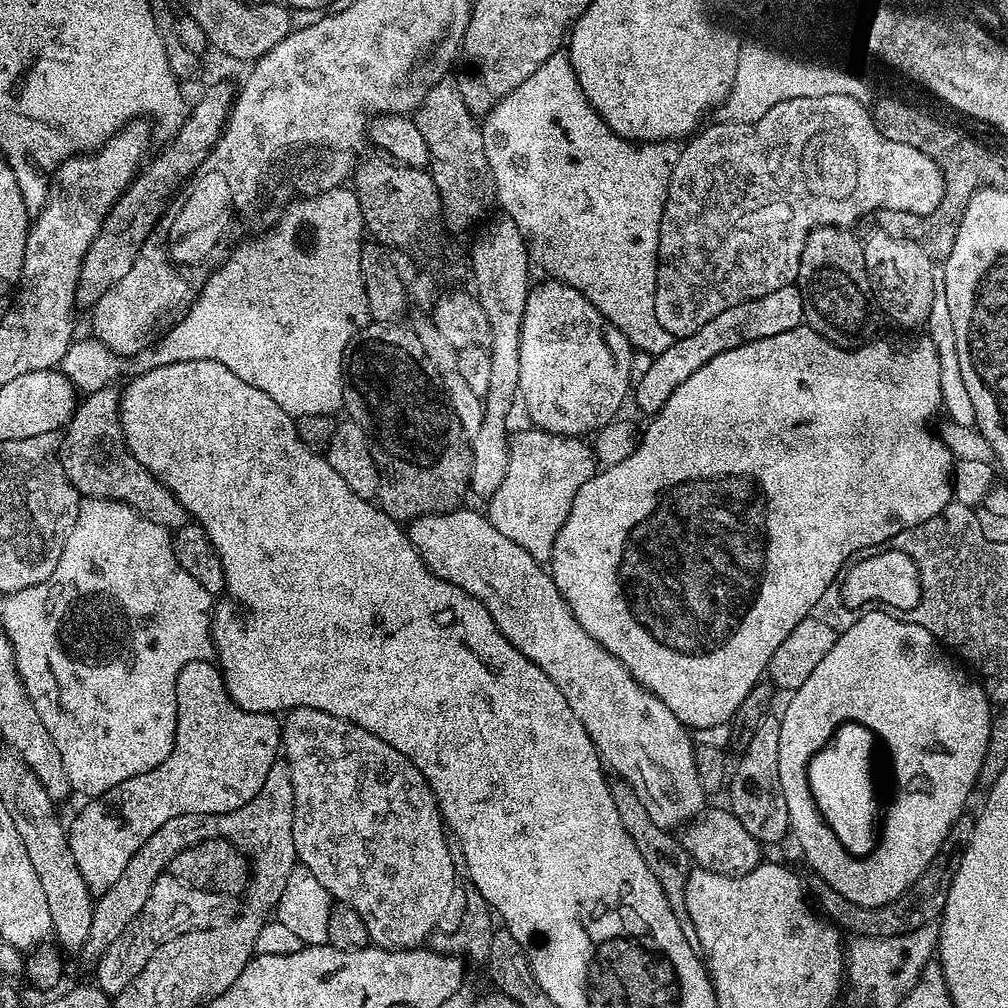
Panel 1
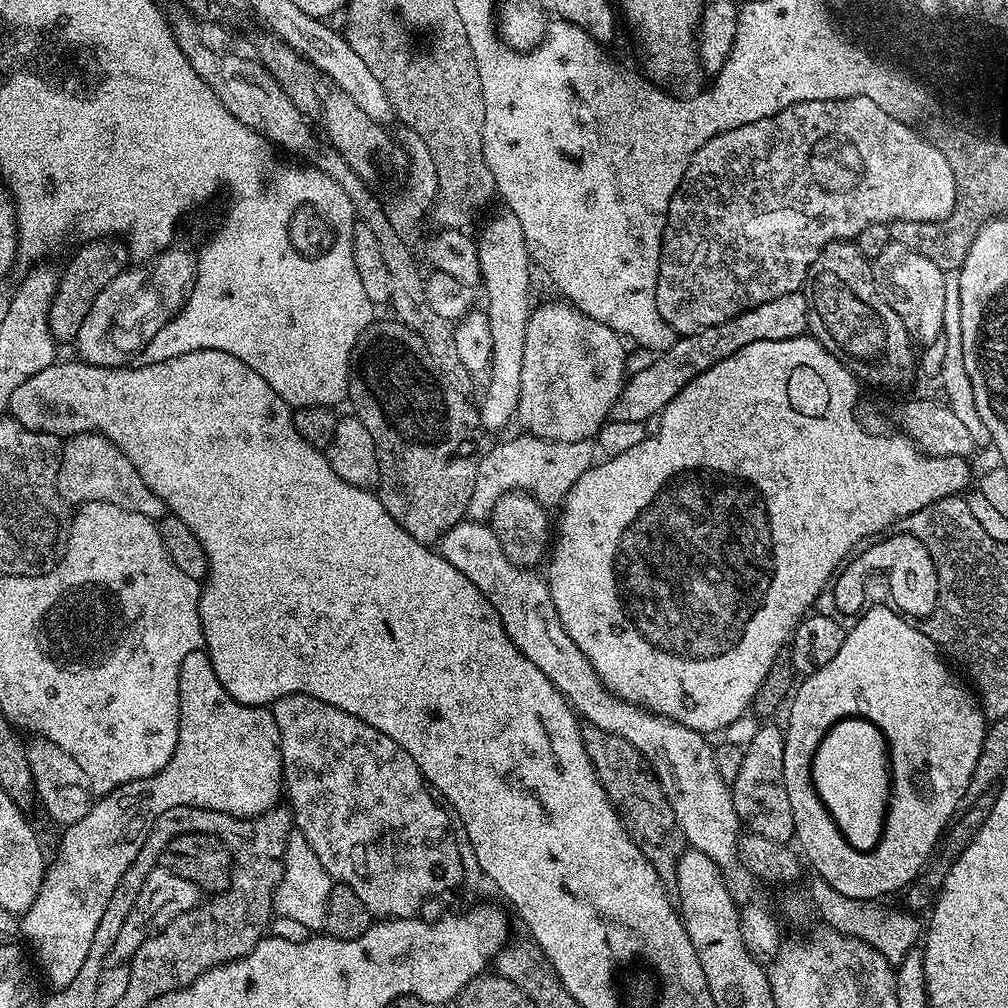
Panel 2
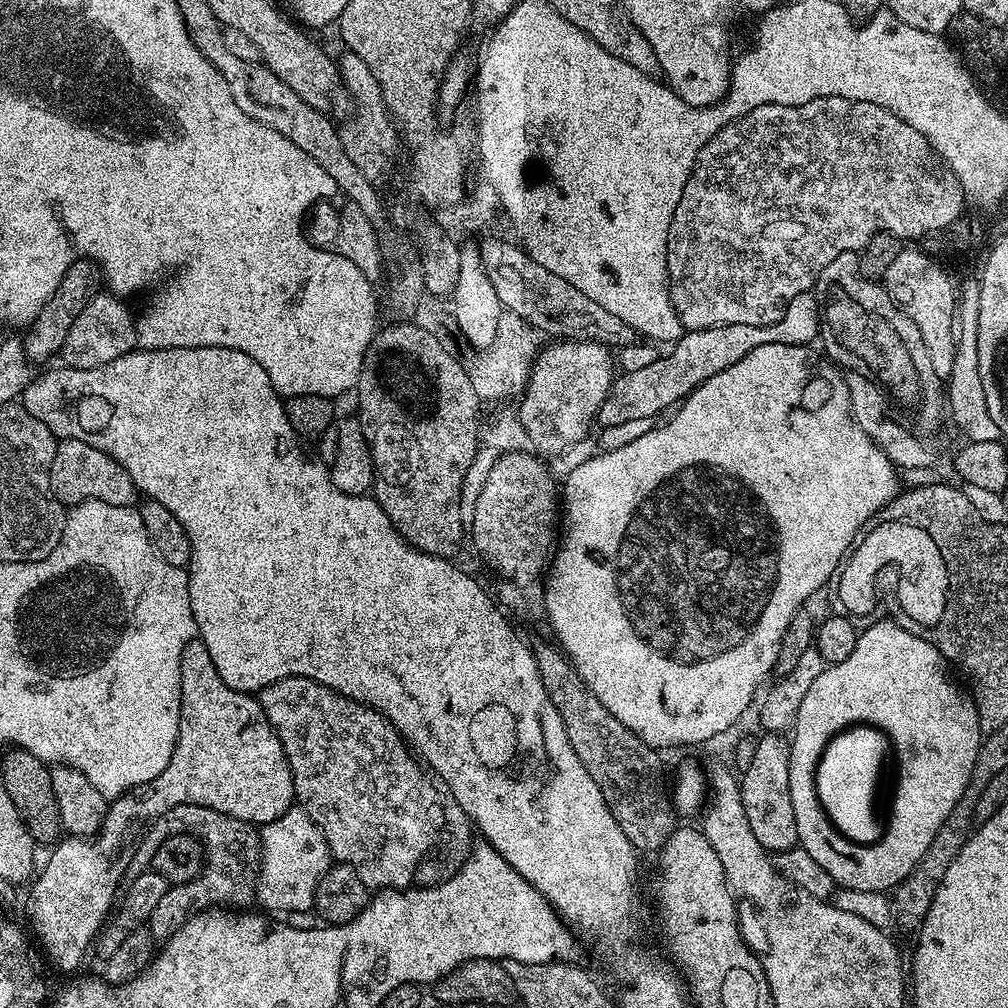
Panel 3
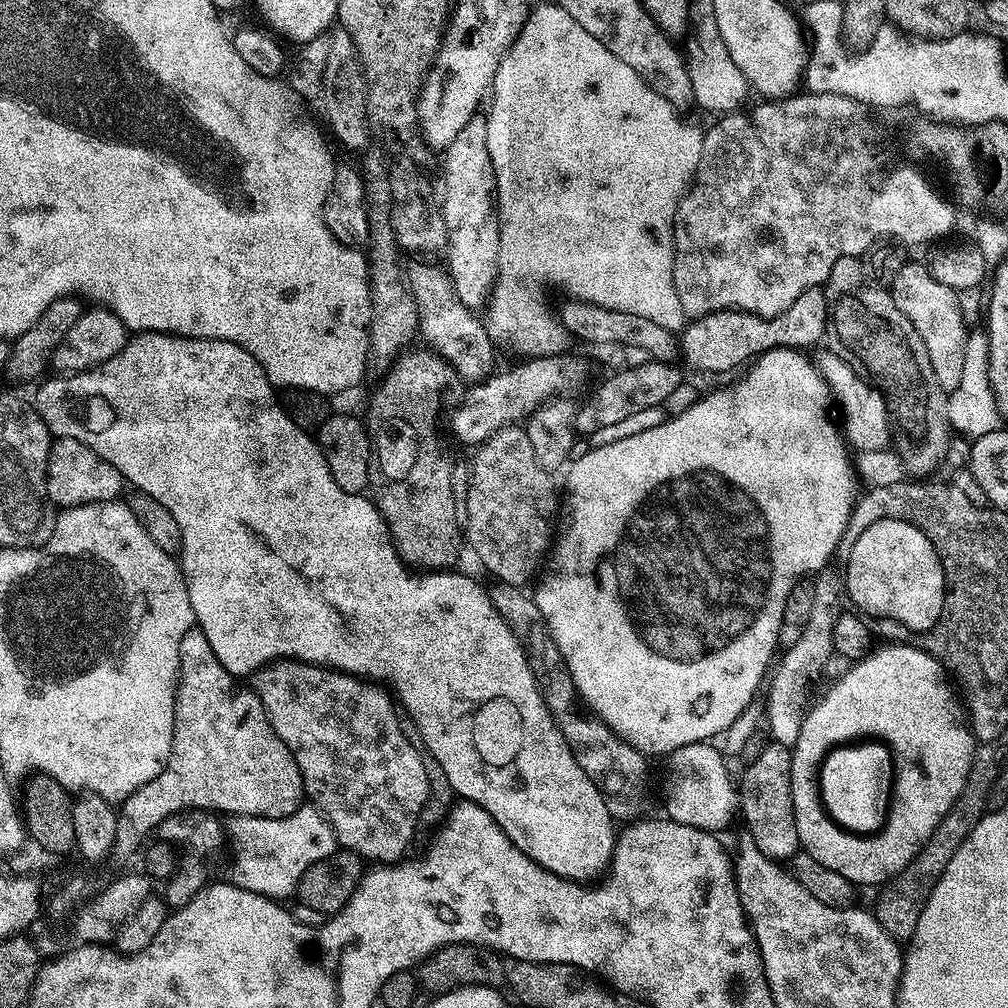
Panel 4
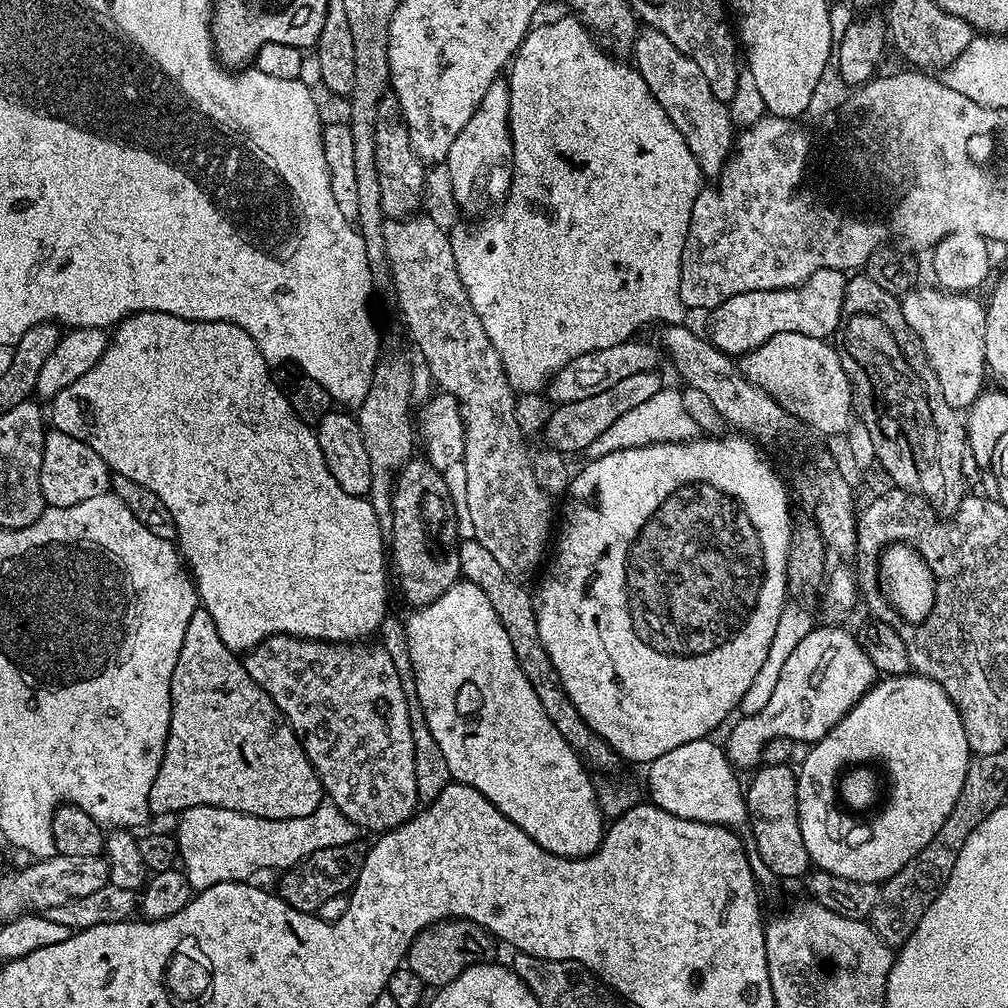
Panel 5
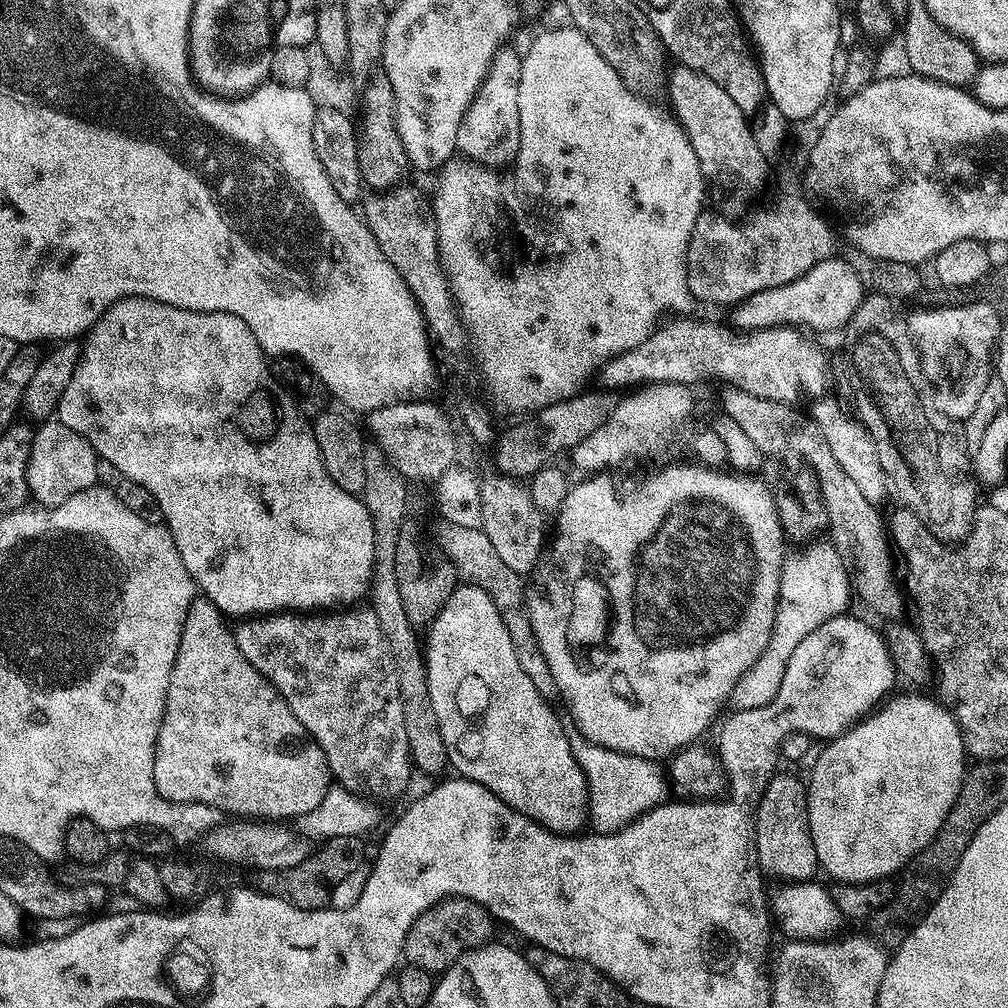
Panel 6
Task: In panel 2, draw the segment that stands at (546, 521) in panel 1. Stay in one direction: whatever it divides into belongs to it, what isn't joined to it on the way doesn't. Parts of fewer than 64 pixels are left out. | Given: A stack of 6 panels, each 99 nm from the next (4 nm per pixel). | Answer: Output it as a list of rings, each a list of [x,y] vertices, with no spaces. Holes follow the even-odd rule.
[[[531,434],[504,440],[497,448],[480,456],[478,475],[474,482],[474,494],[470,494],[467,519],[484,522],[491,517],[492,508],[505,492],[519,490],[527,492],[539,504],[559,505],[568,491],[586,474],[598,456],[592,440],[582,442],[550,442]]]

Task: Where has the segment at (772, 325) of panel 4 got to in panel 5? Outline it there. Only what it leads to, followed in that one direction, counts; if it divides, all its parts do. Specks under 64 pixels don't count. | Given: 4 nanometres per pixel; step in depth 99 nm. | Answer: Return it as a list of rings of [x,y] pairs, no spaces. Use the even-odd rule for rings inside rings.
[[[839,268],[818,270],[799,288],[782,290],[754,290],[734,294],[726,302],[711,309],[708,320],[707,339],[720,352],[733,358],[739,358],[746,352],[752,352],[762,342],[774,338],[774,334],[810,334],[810,338],[823,340],[831,337],[831,332],[841,327],[844,316],[844,295],[848,280]]]

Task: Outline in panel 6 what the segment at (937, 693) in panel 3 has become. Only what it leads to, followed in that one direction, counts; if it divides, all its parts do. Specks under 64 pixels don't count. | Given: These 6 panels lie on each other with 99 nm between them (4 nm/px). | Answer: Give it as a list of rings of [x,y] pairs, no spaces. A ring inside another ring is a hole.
[[[893,695],[883,706],[877,707],[871,714],[864,716],[859,723],[842,733],[841,736],[829,739],[823,745],[825,748],[821,750],[820,757],[817,758],[816,765],[812,768],[812,777],[807,777],[806,780],[808,825],[810,826],[810,834],[814,838],[814,850],[818,854],[818,865],[823,871],[825,868],[836,879],[834,881],[840,884],[864,884],[873,883],[876,880],[886,880],[895,877],[895,872],[899,868],[906,867],[908,863],[909,867],[915,861],[916,855],[944,827],[946,818],[958,798],[960,787],[964,784],[966,775],[964,736],[956,724],[956,717],[943,703],[937,702],[935,699],[932,701],[928,696],[895,696]]]

